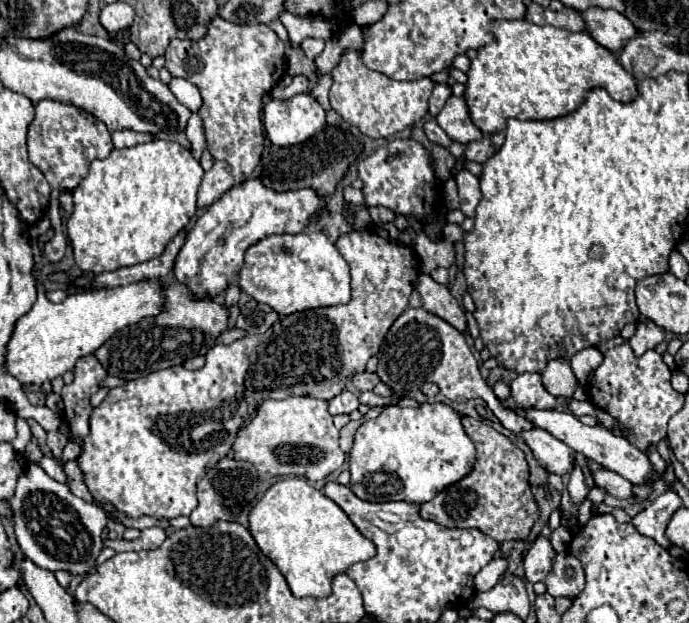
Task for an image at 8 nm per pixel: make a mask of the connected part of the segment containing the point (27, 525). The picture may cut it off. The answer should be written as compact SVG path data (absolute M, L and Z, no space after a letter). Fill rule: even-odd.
M28 462L28 468L20 474L10 506L20 550L38 568L50 572L66 570L72 576L94 570L96 558L104 548L102 532L108 522L108 516L100 506L74 496L66 484L52 480L36 462Z

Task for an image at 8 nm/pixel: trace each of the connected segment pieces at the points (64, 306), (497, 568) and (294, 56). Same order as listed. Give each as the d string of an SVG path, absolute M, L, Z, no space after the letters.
M144 280L128 286L104 288L104 292L72 292L64 302L54 304L40 290L30 312L20 316L8 340L6 368L22 384L44 384L72 370L80 356L96 352L114 332L136 324L162 310L160 280Z
M498 558L498 560L488 562L488 564L476 574L474 588L476 588L476 590L490 590L490 588L500 580L500 576L506 572L506 568L508 568L508 562L506 562L504 558Z
M286 42L286 64L288 64L288 74L296 76L302 74L306 76L310 82L316 82L316 66L314 62L302 52L302 48L294 48L290 46L290 42Z

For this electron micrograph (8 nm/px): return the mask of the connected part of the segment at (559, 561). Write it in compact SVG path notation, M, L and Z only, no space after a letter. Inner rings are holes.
M566 552L556 554L554 566L552 566L550 574L546 576L544 584L546 584L550 596L554 596L554 598L566 596L566 598L574 600L584 590L584 570L580 566L580 560Z

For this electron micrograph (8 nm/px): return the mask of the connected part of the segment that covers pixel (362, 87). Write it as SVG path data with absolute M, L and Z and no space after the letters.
M348 50L342 54L340 64L332 70L334 84L330 88L330 106L348 122L360 128L362 134L372 138L392 136L414 122L418 122L428 112L428 98L434 88L434 80L420 78L414 84L396 82L380 72L366 68L360 54Z

